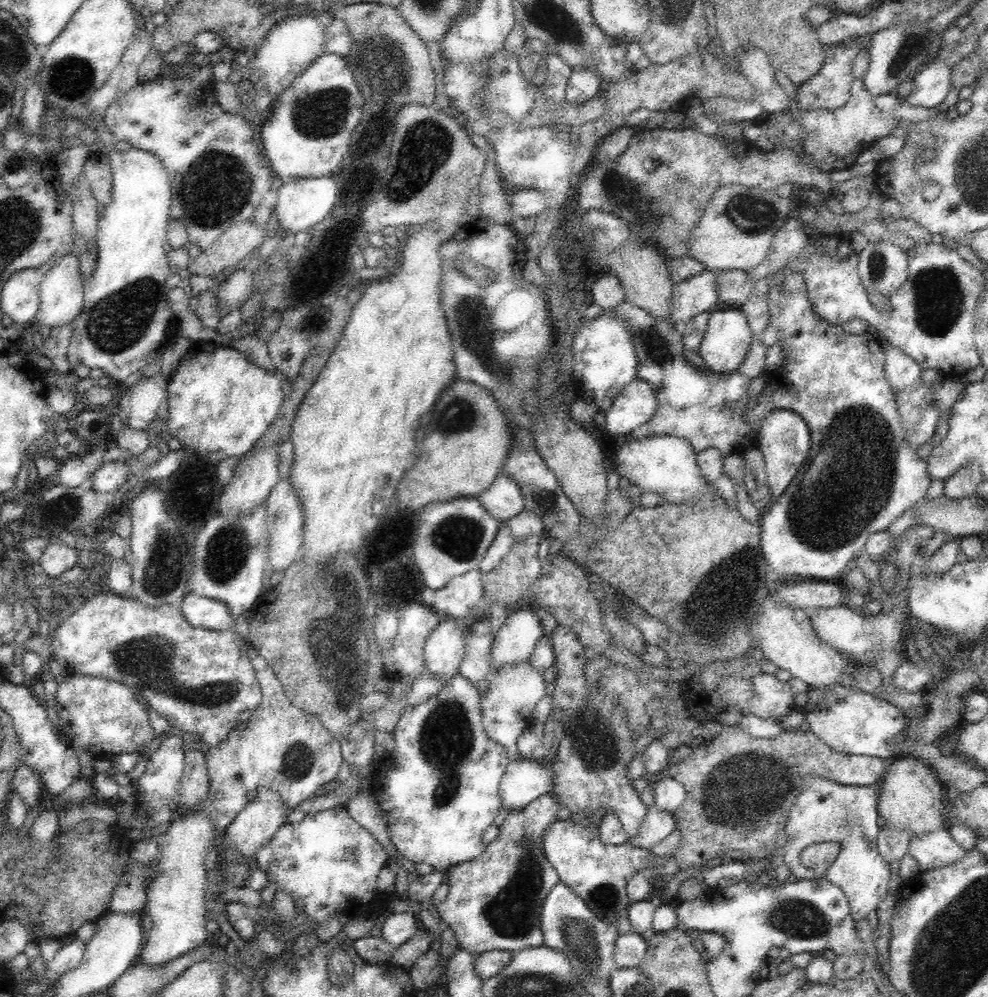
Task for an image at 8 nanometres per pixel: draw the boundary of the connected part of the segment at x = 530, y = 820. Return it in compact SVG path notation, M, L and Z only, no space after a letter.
M544 793L529 802L524 808L510 811L499 826L498 835L486 850L476 858L456 864L446 871L448 878L448 896L438 904L437 911L454 933L458 947L478 956L489 951L509 951L520 953L524 948L544 945L544 935L540 918L542 906L552 892L552 888L560 882L559 875L546 858L543 838L546 828L558 820L558 801L551 793Z

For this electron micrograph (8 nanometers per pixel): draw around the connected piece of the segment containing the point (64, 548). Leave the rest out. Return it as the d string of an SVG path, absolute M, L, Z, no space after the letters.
M52 540L44 549L39 564L44 573L56 578L76 565L76 560L78 560L78 546L70 547L61 540Z

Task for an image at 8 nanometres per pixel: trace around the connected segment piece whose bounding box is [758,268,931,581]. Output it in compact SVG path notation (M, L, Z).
M784 268L784 280L781 285L772 285L768 290L768 308L770 313L770 325L778 331L778 341L782 343L784 349L784 360L782 364L772 370L765 372L767 374L766 386L760 393L765 401L770 403L776 409L794 411L808 422L810 427L810 435L812 435L810 452L806 462L802 464L802 468L806 468L806 472L798 472L796 480L788 485L788 488L767 508L761 520L761 551L766 559L769 570L779 578L779 580L788 580L788 576L798 576L798 578L808 578L816 580L830 580L842 577L842 572L846 566L854 559L860 550L864 549L868 538L876 532L887 530L894 520L905 513L911 506L917 506L926 498L928 486L930 486L931 478L928 476L927 461L918 456L917 448L912 447L906 441L904 428L898 413L897 393L889 386L884 374L884 349L878 342L878 336L869 333L867 330L860 334L850 334L846 332L841 325L836 325L820 318L813 309L811 300L809 299L806 286L806 277L804 272L796 271L796 269Z

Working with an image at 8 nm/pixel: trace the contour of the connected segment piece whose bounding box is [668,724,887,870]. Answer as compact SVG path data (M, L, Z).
M738 724L723 726L718 734L708 738L705 744L694 747L682 762L677 761L669 768L668 776L681 782L686 791L682 806L673 812L675 828L680 831L682 840L671 857L680 870L706 865L708 860L722 854L728 859L742 852L751 852L753 858L770 858L776 848L778 820L794 806L806 777L823 776L838 784L865 787L879 784L886 766L887 762L883 758L832 750L810 730L803 732L800 728L787 728L774 738L764 738L752 736Z

